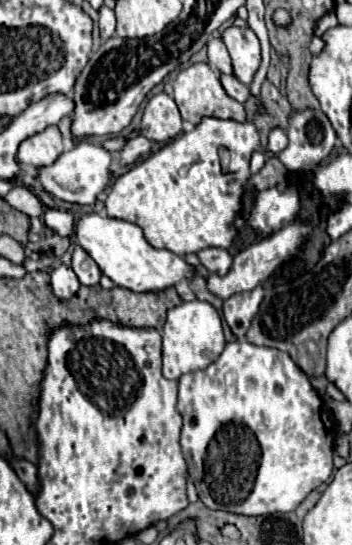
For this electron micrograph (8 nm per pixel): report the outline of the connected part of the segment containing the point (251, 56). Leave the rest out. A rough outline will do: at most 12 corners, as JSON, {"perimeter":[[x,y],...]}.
{"perimeter":[[229,26],[223,42],[235,76],[251,84],[261,64],[259,38],[251,28]]}

